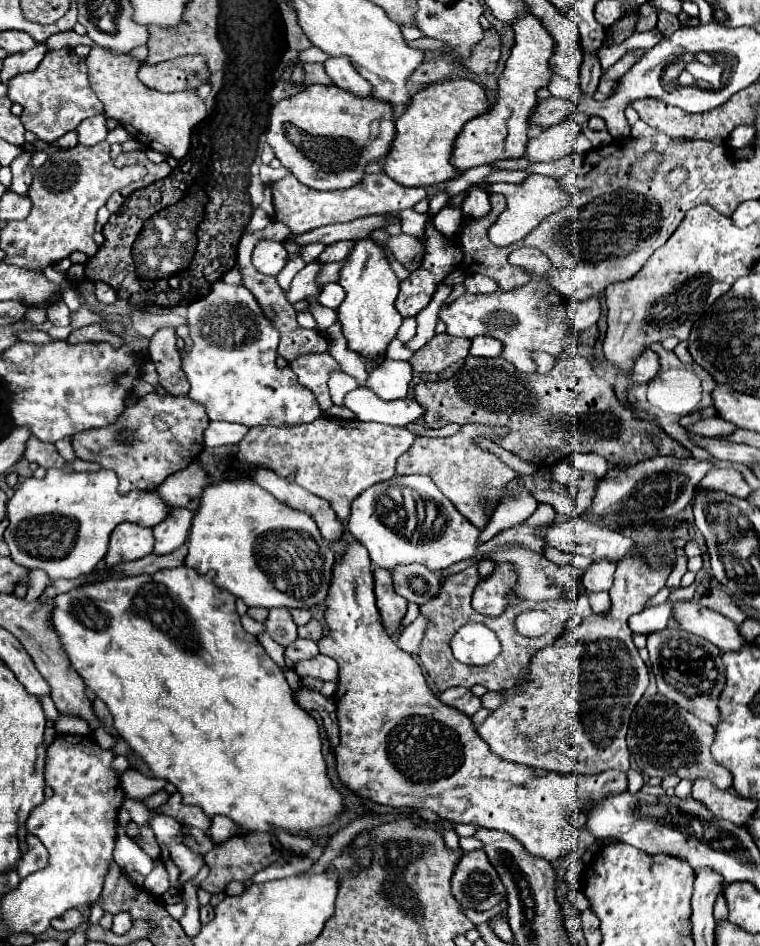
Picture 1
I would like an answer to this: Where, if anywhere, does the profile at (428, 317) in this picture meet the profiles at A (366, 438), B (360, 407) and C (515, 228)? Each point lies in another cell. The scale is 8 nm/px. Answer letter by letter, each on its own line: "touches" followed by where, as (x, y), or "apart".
A: apart
B: apart
C: apart

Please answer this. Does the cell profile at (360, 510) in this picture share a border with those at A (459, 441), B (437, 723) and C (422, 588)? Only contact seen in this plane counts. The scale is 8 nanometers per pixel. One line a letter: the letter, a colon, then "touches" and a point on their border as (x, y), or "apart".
A: touches (443, 495)
B: touches (367, 551)
C: touches (417, 563)

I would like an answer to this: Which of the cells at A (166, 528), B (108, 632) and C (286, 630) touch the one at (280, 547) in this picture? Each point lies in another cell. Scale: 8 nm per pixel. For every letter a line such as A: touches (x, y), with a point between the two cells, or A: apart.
A: touches (189, 527)
B: touches (211, 580)
C: touches (280, 606)

